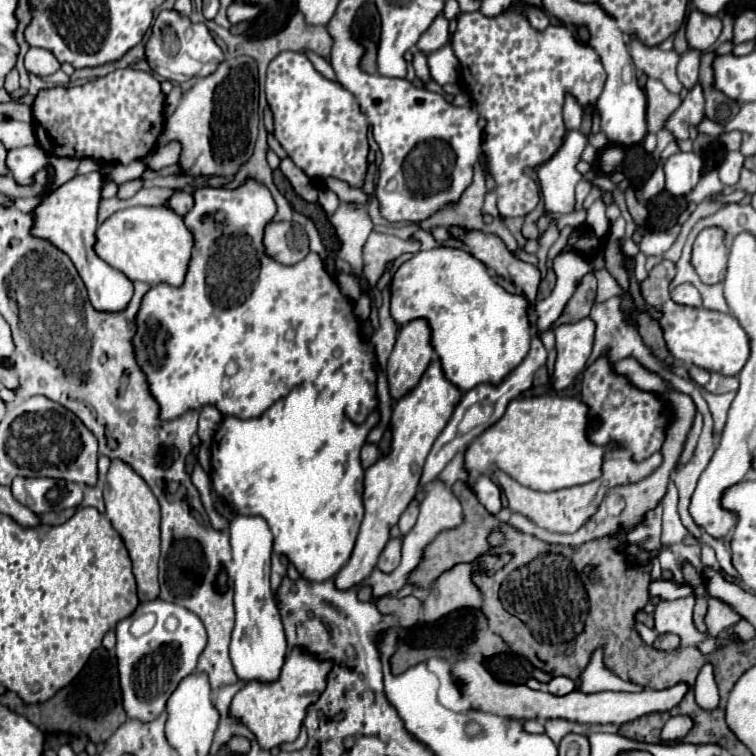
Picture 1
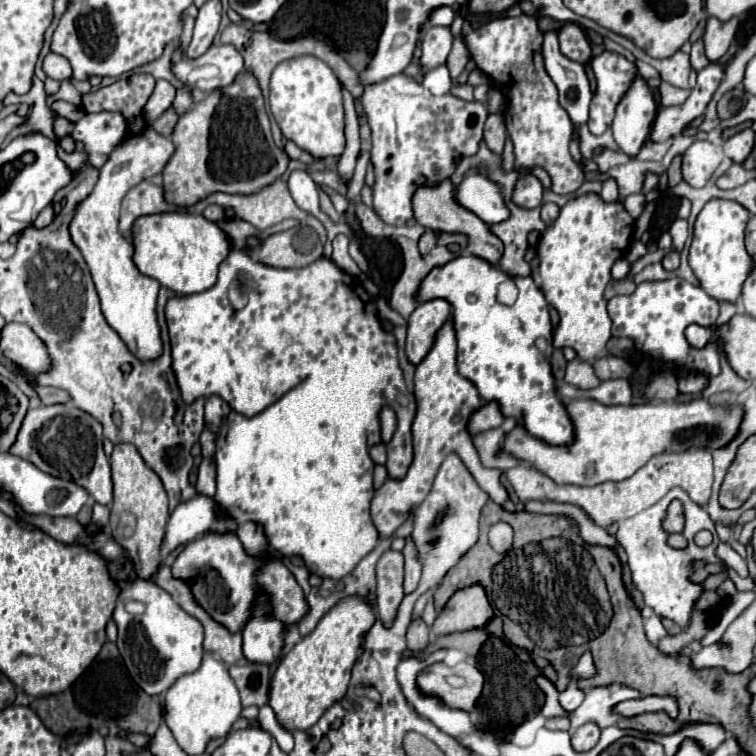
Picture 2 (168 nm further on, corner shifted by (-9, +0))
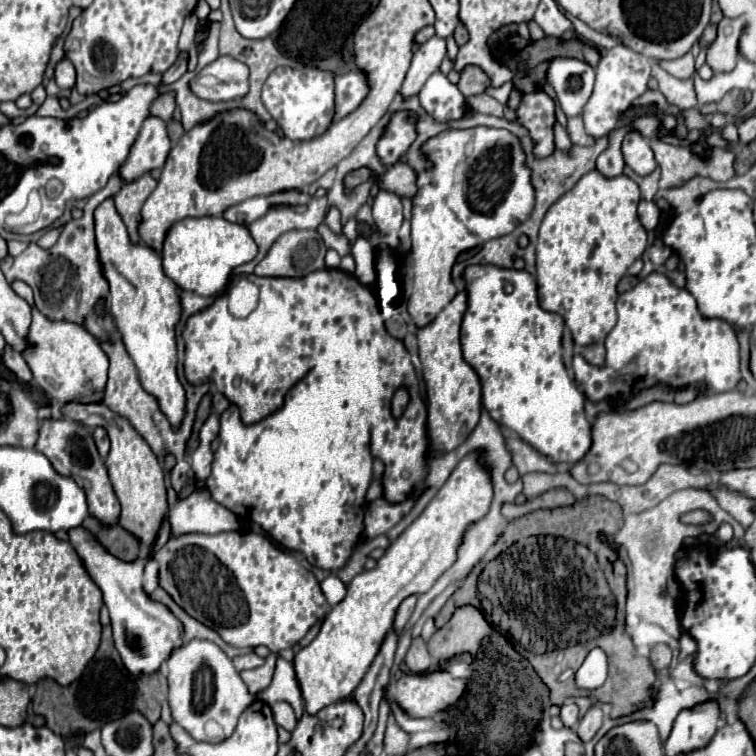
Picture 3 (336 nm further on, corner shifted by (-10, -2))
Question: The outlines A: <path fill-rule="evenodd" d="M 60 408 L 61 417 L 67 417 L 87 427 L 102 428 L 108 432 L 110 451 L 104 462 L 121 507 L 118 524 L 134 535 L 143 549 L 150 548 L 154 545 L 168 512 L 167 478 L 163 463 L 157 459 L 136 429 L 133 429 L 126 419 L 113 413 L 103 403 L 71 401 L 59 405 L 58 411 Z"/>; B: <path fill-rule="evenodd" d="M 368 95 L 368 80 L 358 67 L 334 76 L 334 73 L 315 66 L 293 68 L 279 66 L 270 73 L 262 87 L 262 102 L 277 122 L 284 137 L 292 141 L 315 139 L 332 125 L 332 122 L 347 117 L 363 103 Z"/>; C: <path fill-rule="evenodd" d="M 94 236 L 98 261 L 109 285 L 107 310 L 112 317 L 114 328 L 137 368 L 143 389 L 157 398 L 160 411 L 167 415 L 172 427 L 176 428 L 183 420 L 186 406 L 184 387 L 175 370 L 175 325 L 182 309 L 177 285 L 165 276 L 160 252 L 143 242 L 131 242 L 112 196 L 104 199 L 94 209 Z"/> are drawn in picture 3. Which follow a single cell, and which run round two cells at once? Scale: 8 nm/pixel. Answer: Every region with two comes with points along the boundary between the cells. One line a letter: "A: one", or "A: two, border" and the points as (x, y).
A: one
B: two, border (334, 76), (334, 98), (334, 120)
C: one

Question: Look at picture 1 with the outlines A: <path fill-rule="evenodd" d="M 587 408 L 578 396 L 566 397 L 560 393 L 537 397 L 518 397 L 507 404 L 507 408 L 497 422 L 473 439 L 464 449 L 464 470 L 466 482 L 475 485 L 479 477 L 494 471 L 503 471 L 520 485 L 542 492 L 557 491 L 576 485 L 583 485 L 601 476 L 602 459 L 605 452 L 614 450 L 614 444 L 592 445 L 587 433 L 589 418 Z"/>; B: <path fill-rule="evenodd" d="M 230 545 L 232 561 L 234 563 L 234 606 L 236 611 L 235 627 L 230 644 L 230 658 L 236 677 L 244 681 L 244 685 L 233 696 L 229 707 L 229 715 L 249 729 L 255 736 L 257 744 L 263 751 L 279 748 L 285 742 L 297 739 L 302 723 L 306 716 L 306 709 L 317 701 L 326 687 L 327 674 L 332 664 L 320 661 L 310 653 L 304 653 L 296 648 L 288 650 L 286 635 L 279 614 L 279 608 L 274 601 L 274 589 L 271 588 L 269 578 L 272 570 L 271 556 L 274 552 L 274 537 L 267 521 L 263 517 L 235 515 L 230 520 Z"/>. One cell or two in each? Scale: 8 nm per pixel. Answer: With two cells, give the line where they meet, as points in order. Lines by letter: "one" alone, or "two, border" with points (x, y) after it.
A: one
B: two, border (289, 651), (284, 658), (280, 674), (275, 680), (271, 682), (251, 680), (244, 684)

